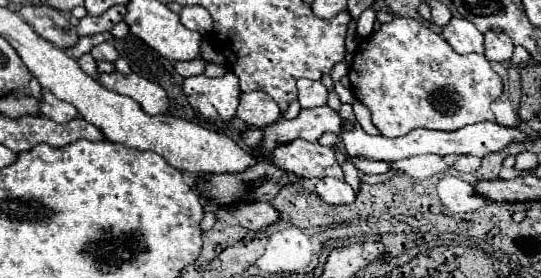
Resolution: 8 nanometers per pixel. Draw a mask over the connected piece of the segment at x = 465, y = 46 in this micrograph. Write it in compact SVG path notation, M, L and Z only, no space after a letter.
M452 18L448 26L442 30L444 40L458 52L458 54L470 54L470 52L484 52L484 36L476 30L476 26L464 18Z

